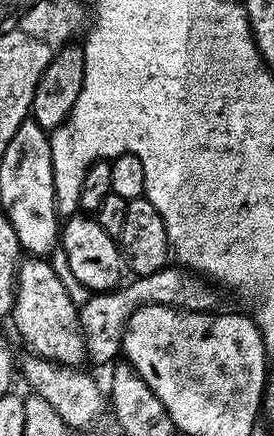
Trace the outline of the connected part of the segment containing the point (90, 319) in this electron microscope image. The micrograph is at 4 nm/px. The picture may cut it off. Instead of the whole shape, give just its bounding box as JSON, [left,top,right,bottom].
[78,266,216,365]

